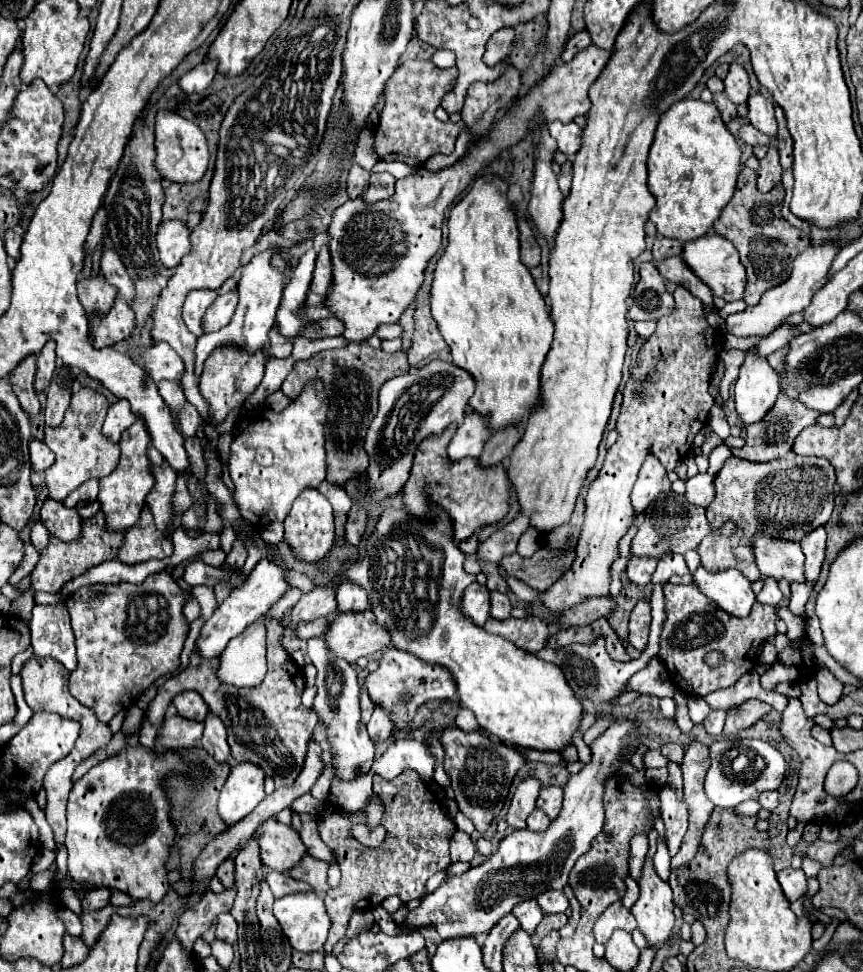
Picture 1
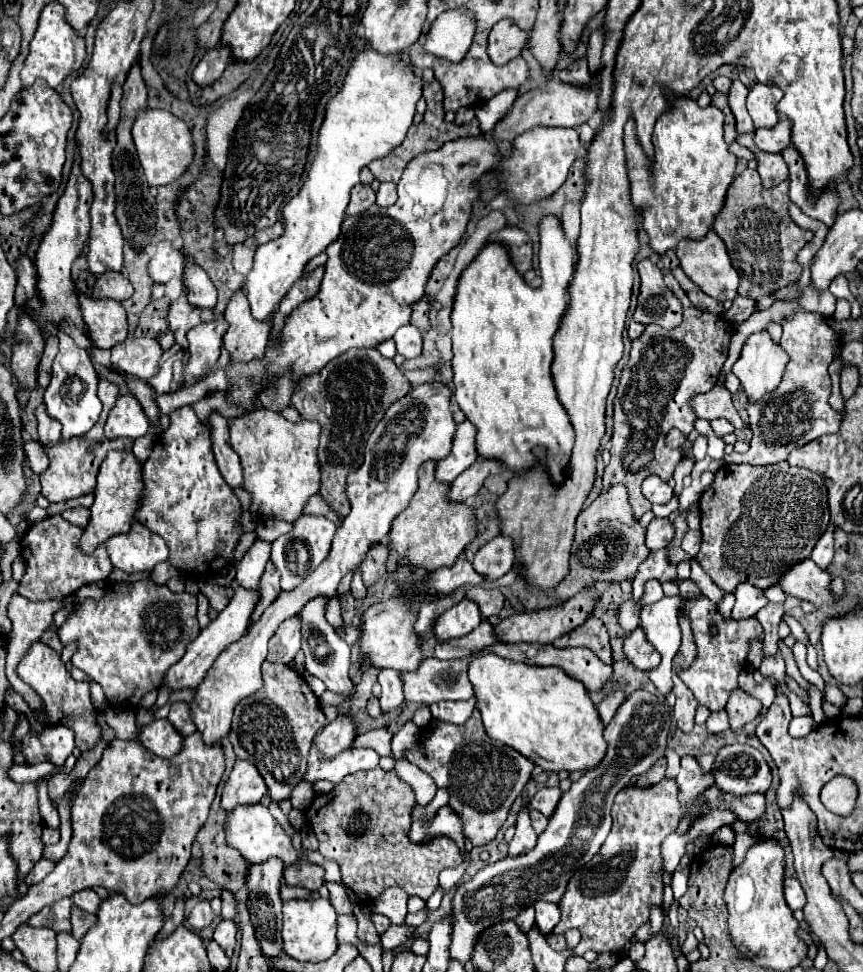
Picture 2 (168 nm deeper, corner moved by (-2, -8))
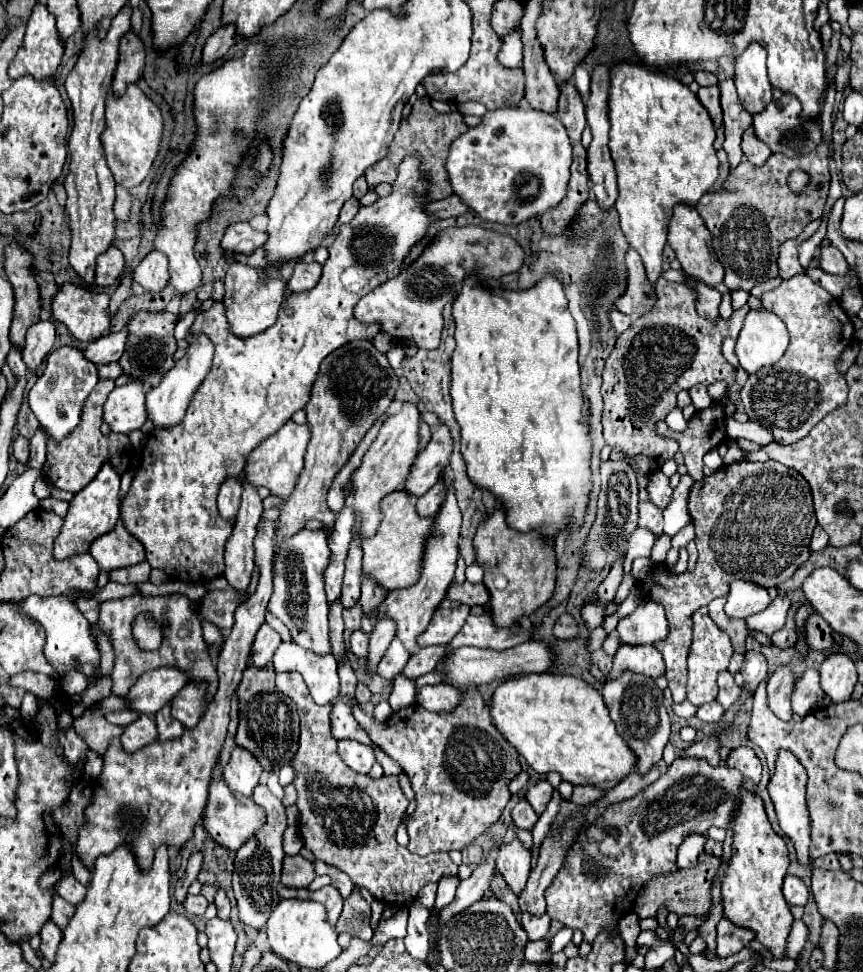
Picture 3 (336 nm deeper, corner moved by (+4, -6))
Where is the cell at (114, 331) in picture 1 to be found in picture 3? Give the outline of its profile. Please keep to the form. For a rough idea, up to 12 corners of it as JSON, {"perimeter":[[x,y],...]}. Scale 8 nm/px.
{"perimeter":[[64,282],[52,316],[82,342],[108,332],[108,294]]}

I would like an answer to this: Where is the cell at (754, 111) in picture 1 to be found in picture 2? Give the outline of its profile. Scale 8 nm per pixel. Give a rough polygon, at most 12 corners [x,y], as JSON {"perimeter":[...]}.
{"perimeter":[[756,84],[746,108],[754,128],[774,128],[782,90]]}

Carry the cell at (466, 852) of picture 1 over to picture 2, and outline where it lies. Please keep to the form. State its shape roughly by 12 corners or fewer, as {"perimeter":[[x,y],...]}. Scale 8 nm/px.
{"perimeter":[[470,852],[464,854],[460,866],[440,874],[440,886],[448,892],[460,884],[470,866]]}

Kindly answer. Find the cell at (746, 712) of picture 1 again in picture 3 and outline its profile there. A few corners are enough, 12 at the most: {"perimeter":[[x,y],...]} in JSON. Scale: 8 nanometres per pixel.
{"perimeter":[[728,670],[718,674],[718,702],[724,710],[740,696]]}

